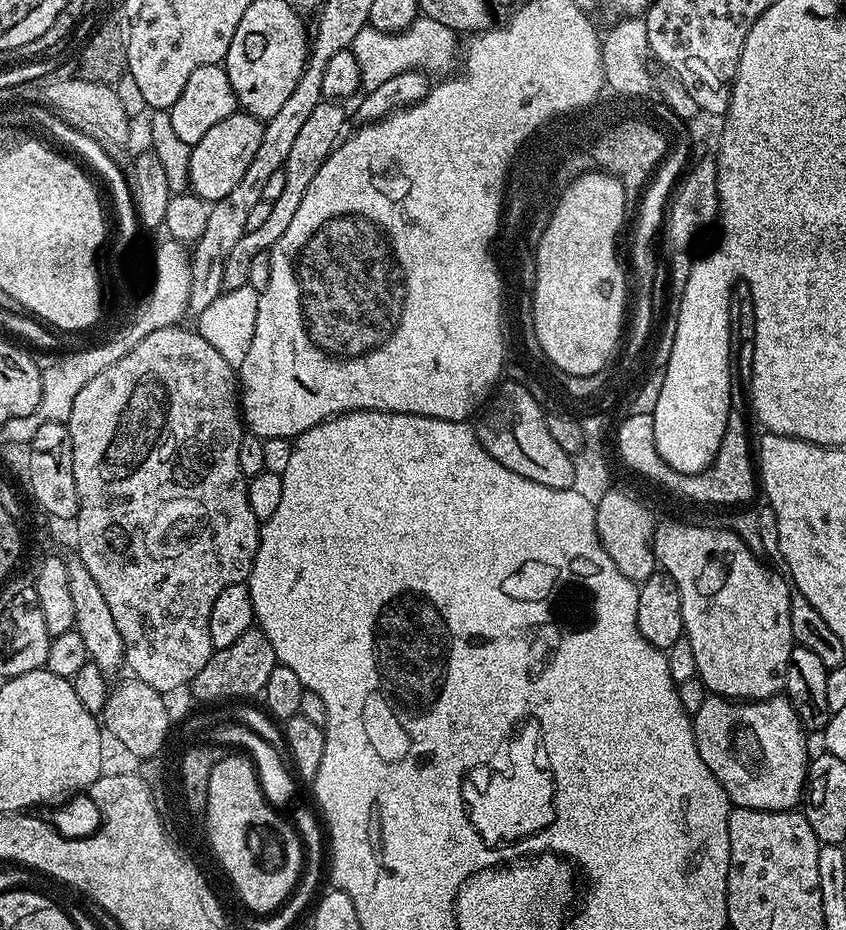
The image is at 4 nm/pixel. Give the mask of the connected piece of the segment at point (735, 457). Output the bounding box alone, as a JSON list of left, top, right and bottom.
[673,411,758,506]

